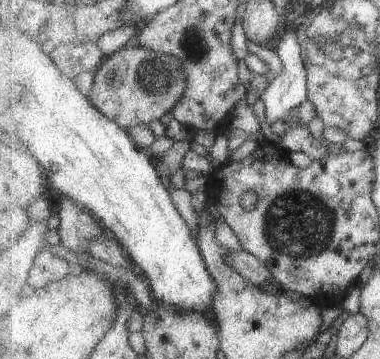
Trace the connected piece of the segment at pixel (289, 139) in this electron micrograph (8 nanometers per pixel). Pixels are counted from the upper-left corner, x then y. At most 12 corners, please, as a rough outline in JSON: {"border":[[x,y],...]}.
{"border":[[285,127],[284,152],[307,153],[313,160],[329,155],[325,142],[309,128]]}

